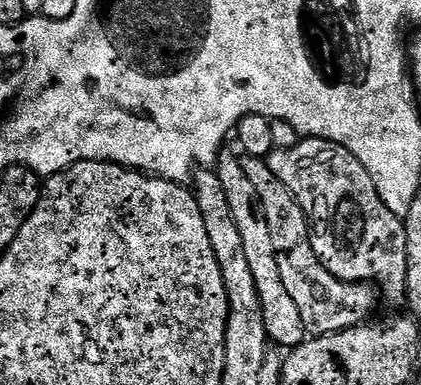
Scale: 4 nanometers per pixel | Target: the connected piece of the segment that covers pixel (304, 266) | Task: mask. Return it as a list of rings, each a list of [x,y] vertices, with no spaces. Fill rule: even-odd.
[[[243,157],[244,172],[252,179],[252,185],[260,195],[260,204],[264,204],[264,216],[268,220],[268,228],[272,231],[272,245],[276,248],[276,265],[280,267],[280,276],[284,279],[284,289],[288,291],[288,296],[292,296],[292,301],[296,304],[296,309],[300,311],[300,316],[304,319],[304,328],[307,335],[317,336],[320,334],[335,334],[341,330],[347,330],[353,326],[361,326],[367,321],[366,318],[374,310],[374,290],[373,285],[364,282],[342,282],[316,256],[316,252],[310,243],[310,221],[306,218],[304,208],[280,184],[280,180],[272,173],[272,168],[268,168],[264,158]]]

